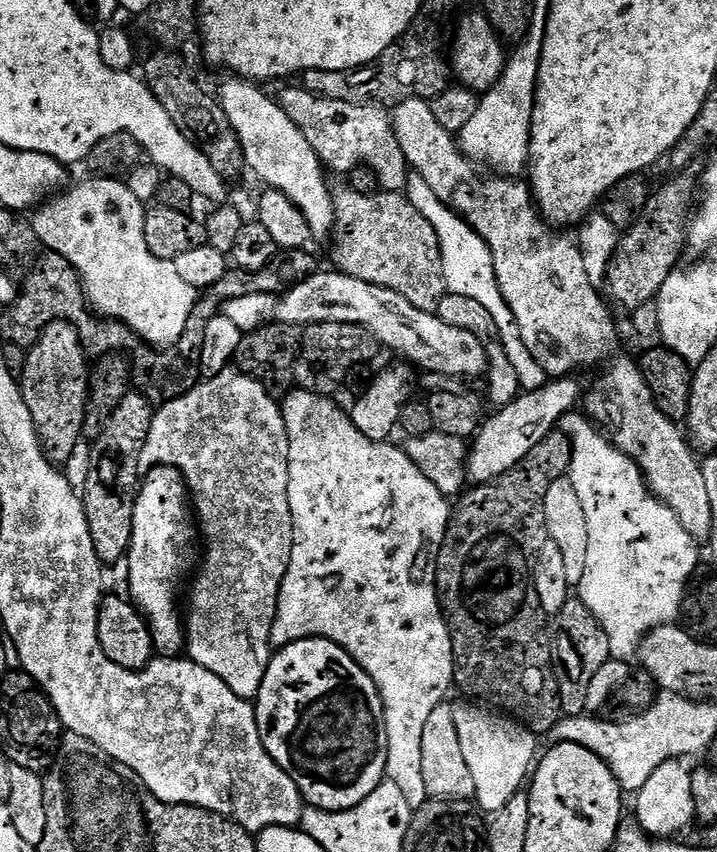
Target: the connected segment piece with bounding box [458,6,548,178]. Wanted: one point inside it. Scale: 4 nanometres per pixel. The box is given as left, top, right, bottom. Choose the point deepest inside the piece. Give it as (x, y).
(499, 133)

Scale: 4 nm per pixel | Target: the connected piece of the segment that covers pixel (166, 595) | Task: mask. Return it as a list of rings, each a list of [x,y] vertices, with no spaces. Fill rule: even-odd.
[[[176,468],[151,469],[139,485],[134,506],[132,541],[126,557],[128,588],[132,591],[132,603],[148,623],[153,649],[171,658],[179,657],[186,644],[182,612],[176,609],[176,587],[180,584],[180,567],[184,564],[184,551],[192,540],[192,532],[194,536],[190,493],[184,475]]]

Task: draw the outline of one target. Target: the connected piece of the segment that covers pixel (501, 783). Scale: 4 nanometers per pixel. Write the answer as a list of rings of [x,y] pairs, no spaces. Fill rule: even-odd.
[[[472,702],[464,703],[468,704],[453,705],[454,726],[457,727],[462,756],[470,769],[470,776],[474,779],[477,807],[491,814],[500,810],[514,793],[521,791],[525,785],[538,754],[538,738],[535,733],[511,717],[496,715],[493,711]]]

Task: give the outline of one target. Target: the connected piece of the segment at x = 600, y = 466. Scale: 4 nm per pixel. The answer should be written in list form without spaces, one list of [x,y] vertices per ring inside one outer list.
[[[576,410],[569,412],[568,415],[561,418],[558,425],[559,431],[568,436],[572,443],[572,461],[568,467],[568,476],[572,481],[574,491],[576,491],[578,498],[582,501],[582,510],[586,510],[586,530],[590,534],[590,547],[588,547],[586,553],[586,574],[582,574],[582,582],[578,586],[578,598],[588,607],[590,614],[594,614],[594,618],[598,618],[602,630],[606,630],[606,638],[610,642],[612,659],[632,662],[637,659],[640,644],[648,633],[656,628],[661,628],[663,624],[673,623],[679,617],[680,604],[683,602],[685,591],[694,576],[692,571],[696,568],[696,548],[698,548],[698,544],[697,541],[692,539],[690,534],[686,534],[686,530],[682,530],[682,522],[678,522],[674,510],[667,508],[649,490],[648,484],[644,481],[644,475],[640,472],[640,467],[629,456],[622,454],[616,449],[611,439],[587,415],[581,414],[579,416],[578,413],[579,411]]]

